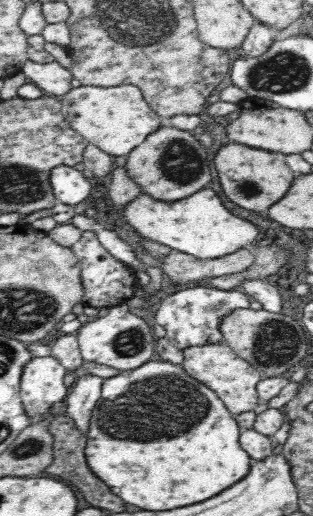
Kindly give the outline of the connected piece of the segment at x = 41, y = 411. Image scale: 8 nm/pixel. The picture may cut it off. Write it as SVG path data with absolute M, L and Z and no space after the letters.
M51 355L33 357L25 363L20 378L20 398L29 417L36 421L44 419L55 402L64 401L68 387L63 378L68 373Z

